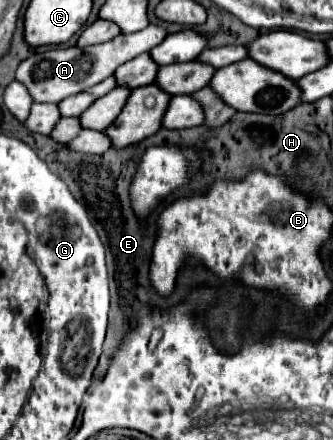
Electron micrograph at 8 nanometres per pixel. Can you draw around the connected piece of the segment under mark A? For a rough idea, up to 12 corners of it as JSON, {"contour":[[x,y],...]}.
{"contour":[[158,25],[16,69],[34,103],[58,103],[162,43]]}

